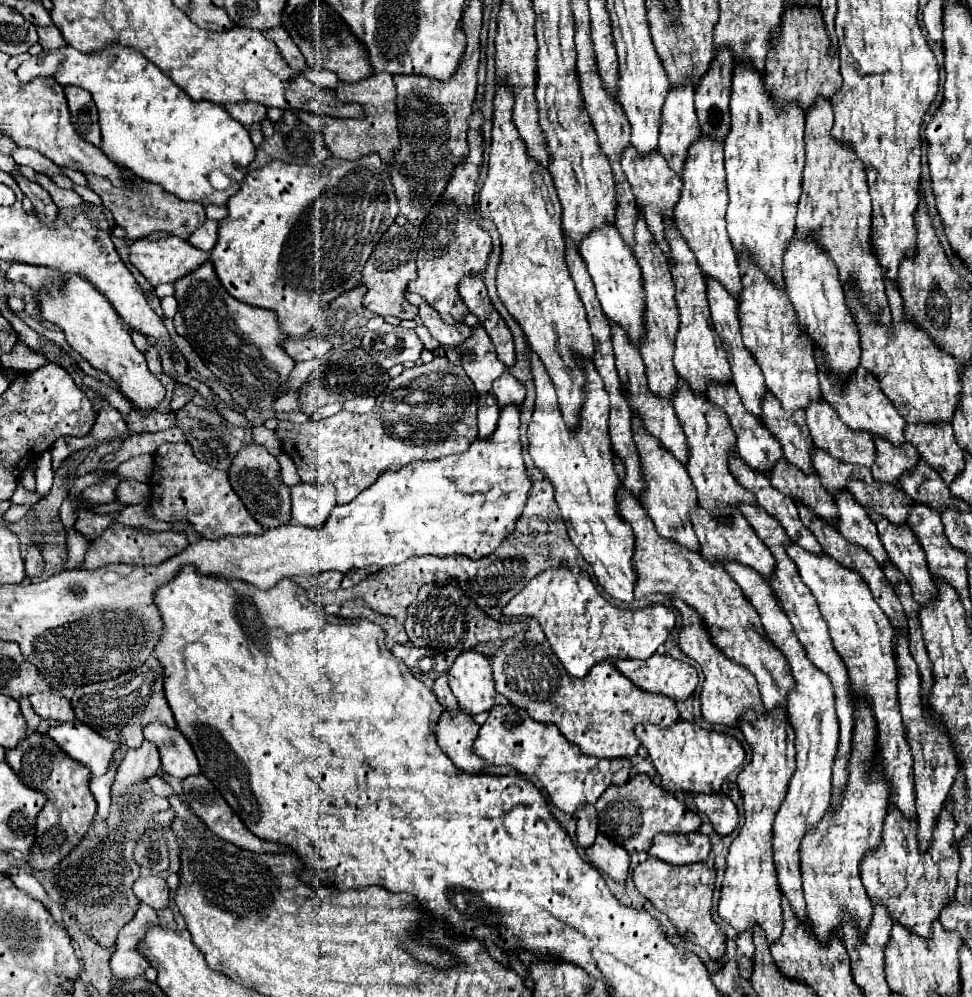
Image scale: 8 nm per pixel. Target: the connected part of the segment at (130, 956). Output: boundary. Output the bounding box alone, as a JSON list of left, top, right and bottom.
[111,905,159,979]

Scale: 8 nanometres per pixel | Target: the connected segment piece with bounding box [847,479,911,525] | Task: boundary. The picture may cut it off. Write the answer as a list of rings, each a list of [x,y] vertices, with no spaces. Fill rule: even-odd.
[[[851,479],[847,485],[851,495],[859,499],[859,505],[871,507],[877,515],[883,515],[893,525],[907,525],[907,507],[911,507],[907,495],[899,489],[899,485],[887,485],[873,481],[871,485]]]

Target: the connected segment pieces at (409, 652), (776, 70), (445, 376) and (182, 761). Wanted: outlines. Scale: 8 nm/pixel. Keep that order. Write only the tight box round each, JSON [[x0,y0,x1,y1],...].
[[391,643,447,687],[765,7,843,111],[275,355,477,505],[143,723,199,779]]

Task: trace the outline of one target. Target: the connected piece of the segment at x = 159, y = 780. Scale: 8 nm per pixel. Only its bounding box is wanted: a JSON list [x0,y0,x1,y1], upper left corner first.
[147,775,175,797]

